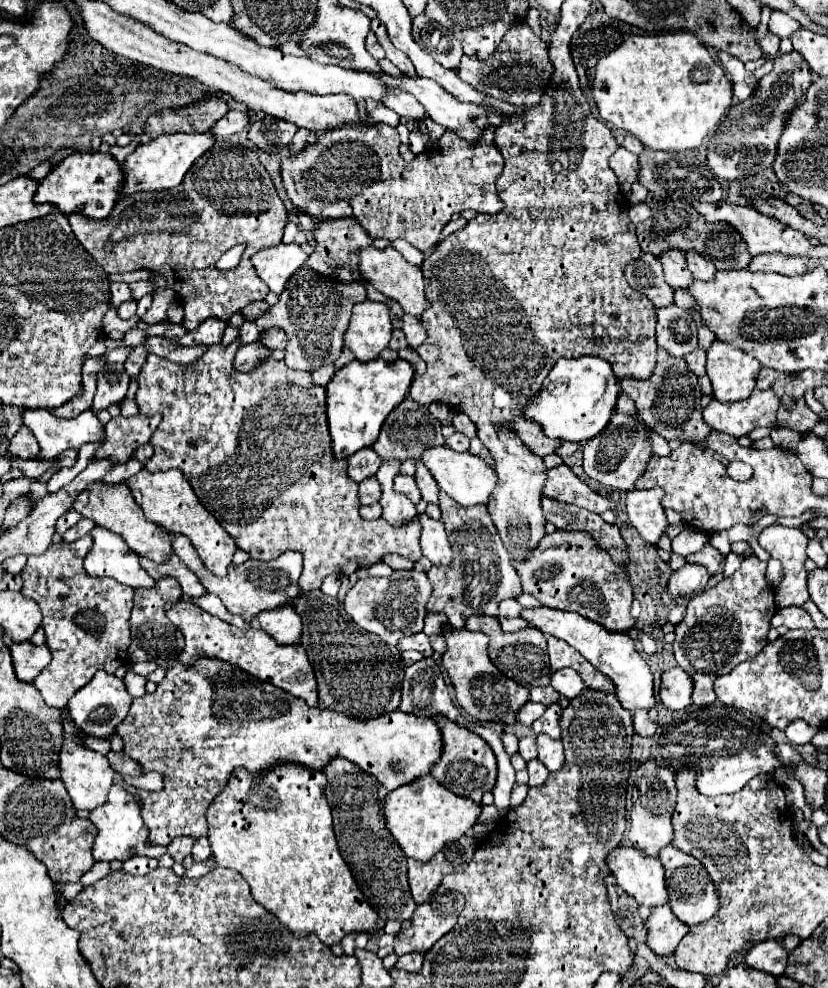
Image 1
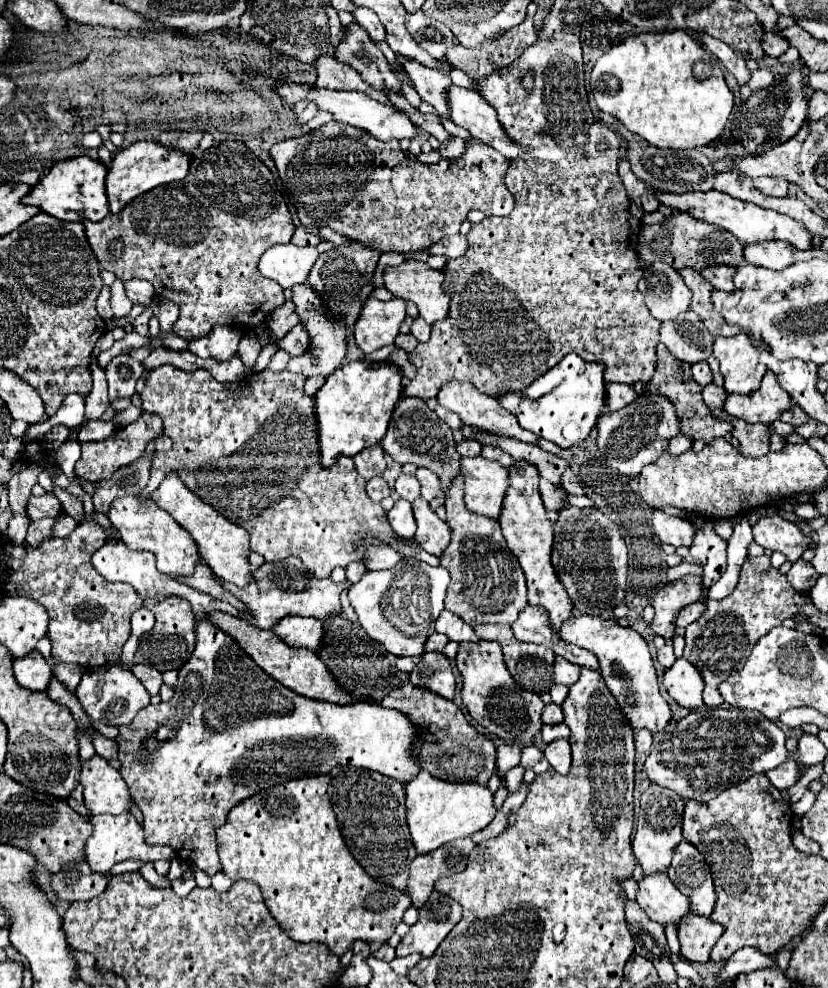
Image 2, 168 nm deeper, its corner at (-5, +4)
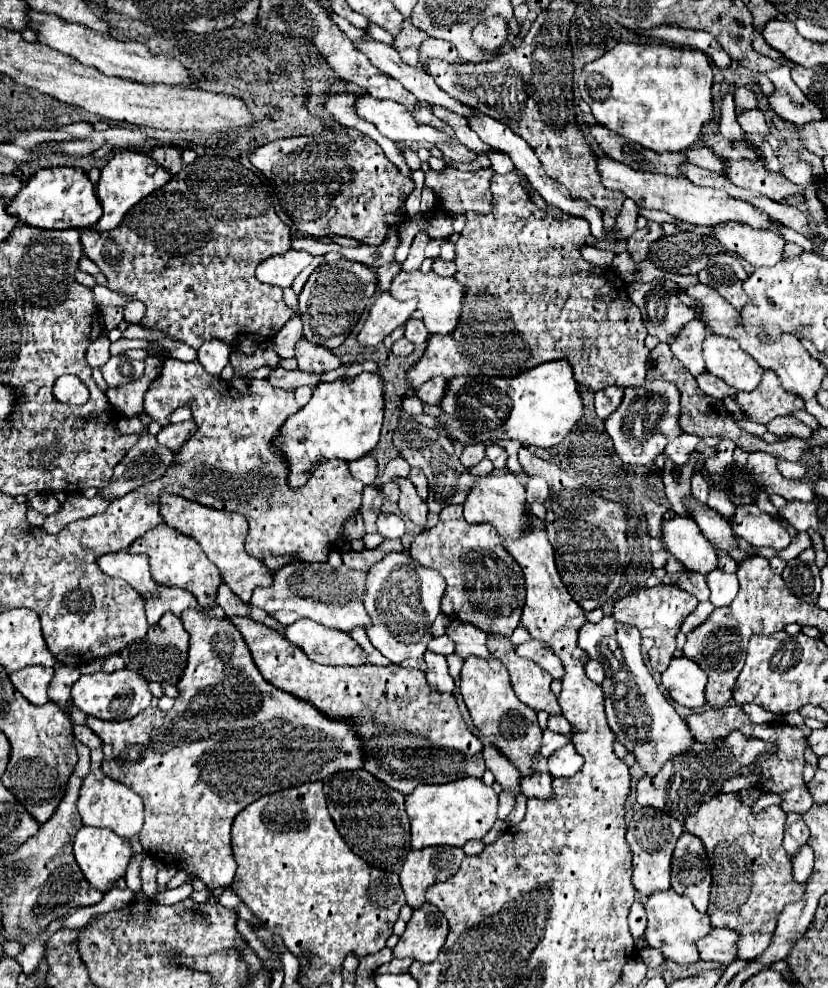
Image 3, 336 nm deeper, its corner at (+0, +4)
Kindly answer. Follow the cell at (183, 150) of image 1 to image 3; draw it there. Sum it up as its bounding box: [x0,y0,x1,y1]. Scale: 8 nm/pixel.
[92,151,168,233]

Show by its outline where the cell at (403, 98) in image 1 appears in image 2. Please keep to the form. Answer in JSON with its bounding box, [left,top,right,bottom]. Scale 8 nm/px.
[335,23,403,95]

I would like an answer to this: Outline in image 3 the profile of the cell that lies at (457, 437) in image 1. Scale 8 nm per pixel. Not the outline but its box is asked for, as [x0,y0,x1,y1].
[460,443,486,469]

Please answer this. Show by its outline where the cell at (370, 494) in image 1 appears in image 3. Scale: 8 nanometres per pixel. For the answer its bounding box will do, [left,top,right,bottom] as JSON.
[362,487,382,511]

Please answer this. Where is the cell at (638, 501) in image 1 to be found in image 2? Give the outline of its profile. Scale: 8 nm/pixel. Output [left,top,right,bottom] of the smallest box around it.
[653,509,695,547]

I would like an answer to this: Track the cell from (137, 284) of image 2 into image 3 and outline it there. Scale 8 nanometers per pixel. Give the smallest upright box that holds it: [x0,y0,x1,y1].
[92,285,128,308]

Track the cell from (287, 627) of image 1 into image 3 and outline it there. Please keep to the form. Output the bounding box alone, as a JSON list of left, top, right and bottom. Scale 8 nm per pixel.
[286,619,368,665]

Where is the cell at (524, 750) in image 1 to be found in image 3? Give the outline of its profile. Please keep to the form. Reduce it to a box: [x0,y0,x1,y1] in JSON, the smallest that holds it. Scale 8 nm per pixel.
[520,773,552,799]

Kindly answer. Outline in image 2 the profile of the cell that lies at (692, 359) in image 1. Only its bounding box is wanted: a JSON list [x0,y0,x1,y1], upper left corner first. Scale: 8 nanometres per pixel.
[691,361,713,385]

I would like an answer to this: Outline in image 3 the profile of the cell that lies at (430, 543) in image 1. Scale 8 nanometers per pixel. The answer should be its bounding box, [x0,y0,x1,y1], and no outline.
[394,477,428,529]

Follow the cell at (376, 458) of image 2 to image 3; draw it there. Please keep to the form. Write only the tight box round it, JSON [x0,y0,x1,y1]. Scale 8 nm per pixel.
[348,455,376,485]

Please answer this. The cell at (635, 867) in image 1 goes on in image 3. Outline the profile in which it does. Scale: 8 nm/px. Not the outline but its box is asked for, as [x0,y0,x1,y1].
[644,889,712,967]

